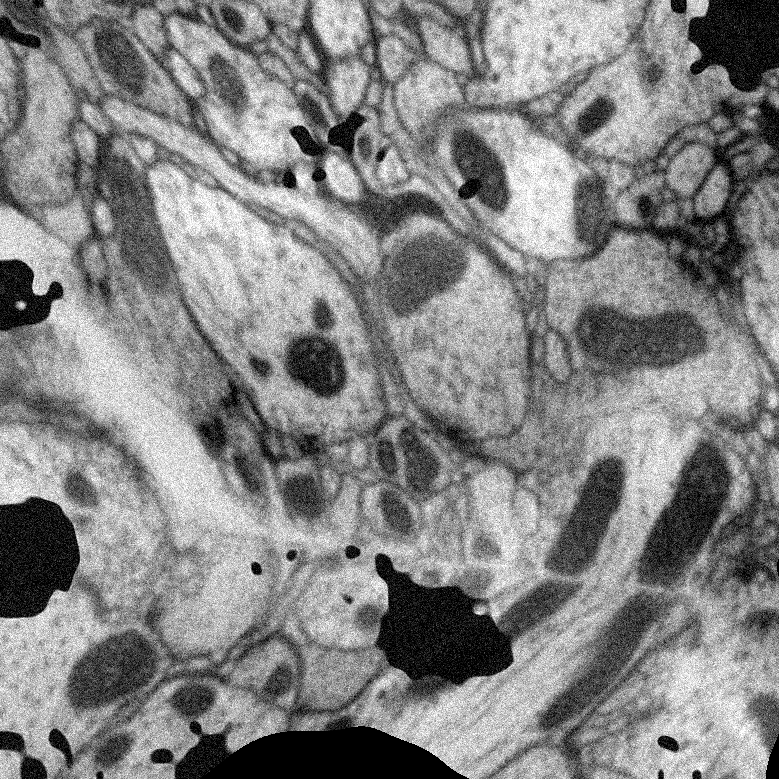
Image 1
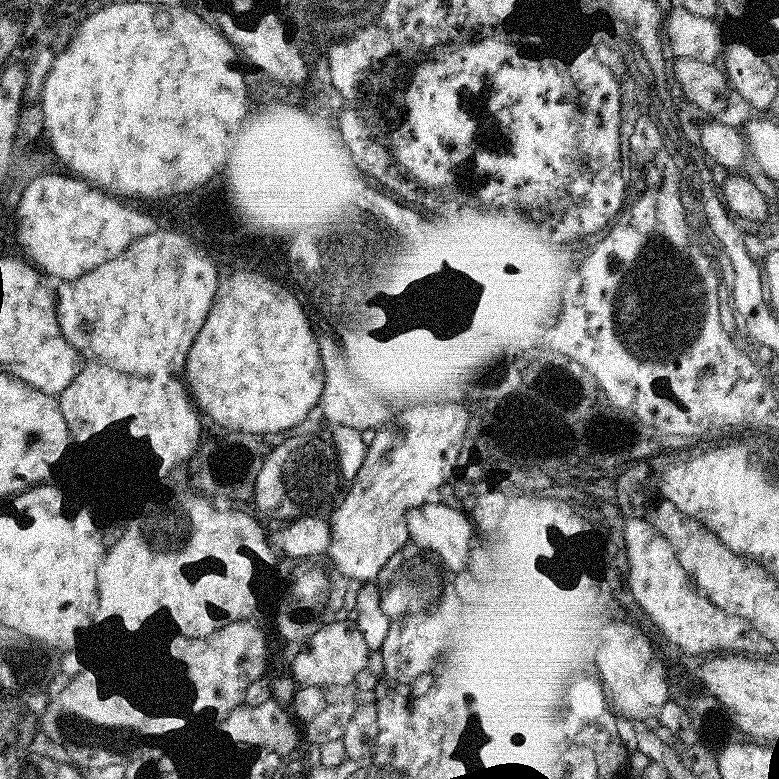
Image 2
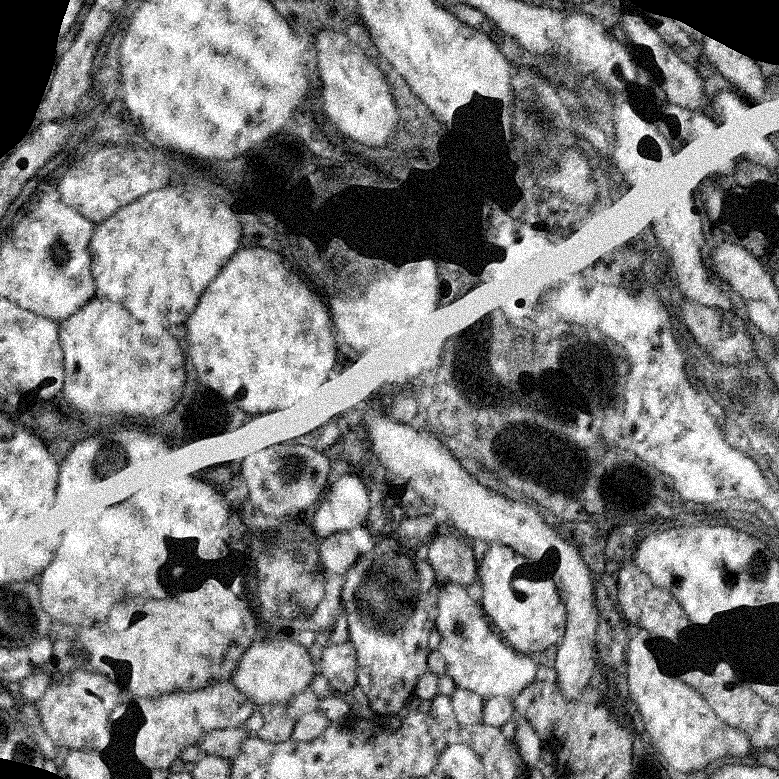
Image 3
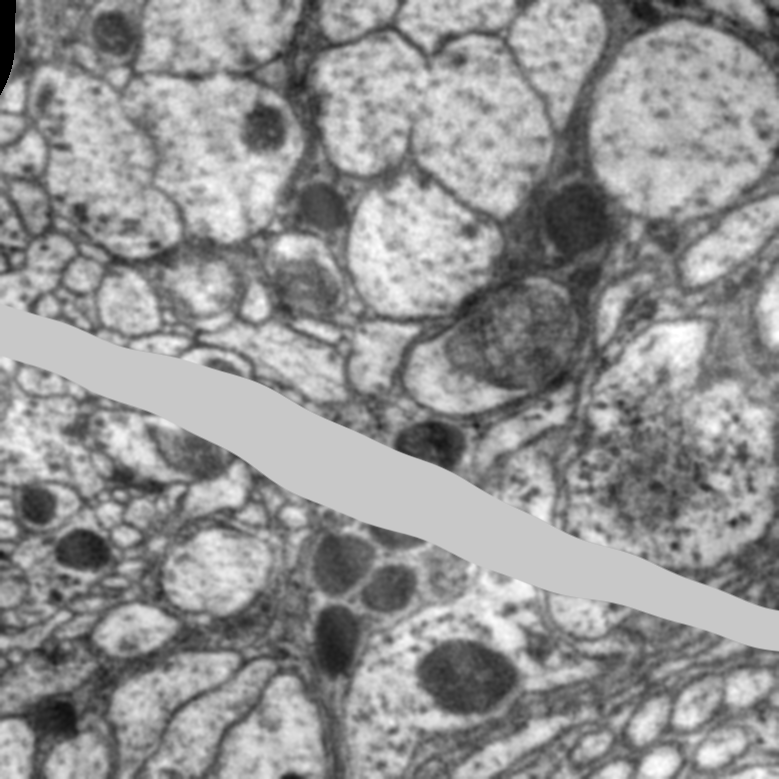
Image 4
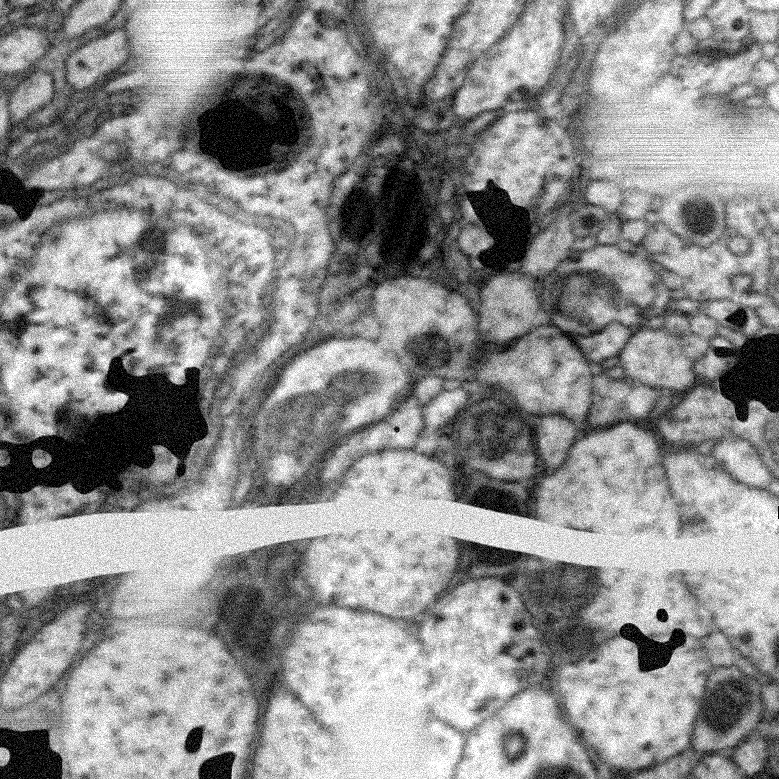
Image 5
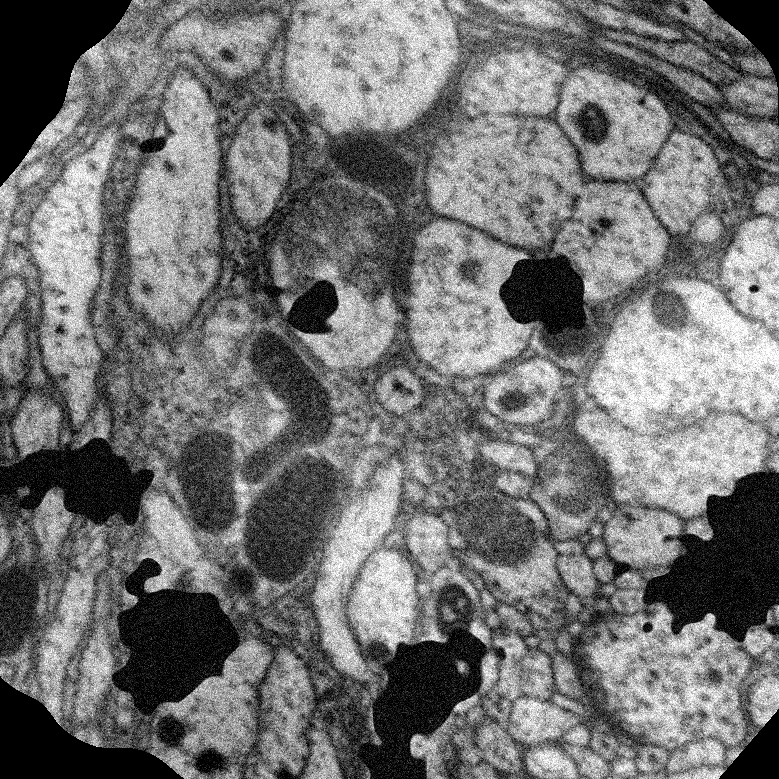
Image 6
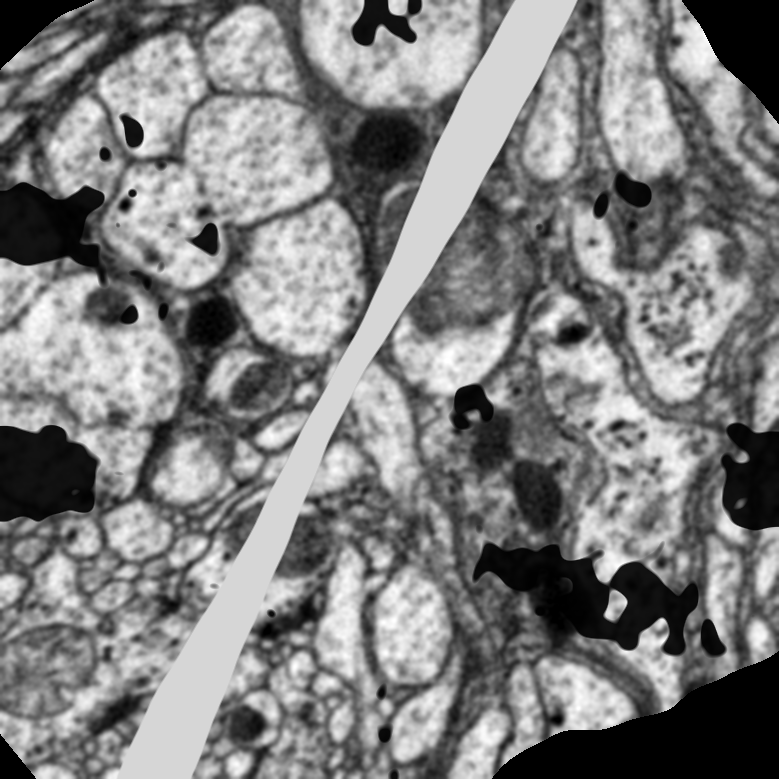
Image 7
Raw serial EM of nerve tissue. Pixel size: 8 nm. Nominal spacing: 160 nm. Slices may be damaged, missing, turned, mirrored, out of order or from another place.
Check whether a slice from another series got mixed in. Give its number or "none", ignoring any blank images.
1

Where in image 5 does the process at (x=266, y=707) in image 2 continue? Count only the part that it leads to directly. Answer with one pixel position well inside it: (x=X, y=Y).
(x=742, y=461)

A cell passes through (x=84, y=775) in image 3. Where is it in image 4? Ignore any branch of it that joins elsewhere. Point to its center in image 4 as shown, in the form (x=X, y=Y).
(x=7, y=127)

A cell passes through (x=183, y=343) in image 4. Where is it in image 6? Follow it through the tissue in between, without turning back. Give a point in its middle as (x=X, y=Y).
(x=577, y=571)

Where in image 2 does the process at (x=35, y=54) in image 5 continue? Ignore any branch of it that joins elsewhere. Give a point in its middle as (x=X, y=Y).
(x=748, y=73)

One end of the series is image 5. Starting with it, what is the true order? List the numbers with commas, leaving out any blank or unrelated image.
5, 2, 4, 7, 3, 6

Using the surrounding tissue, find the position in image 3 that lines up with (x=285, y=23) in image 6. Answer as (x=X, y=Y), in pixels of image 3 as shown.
(x=275, y=10)

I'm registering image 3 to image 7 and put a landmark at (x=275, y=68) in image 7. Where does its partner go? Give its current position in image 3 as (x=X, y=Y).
(x=134, y=169)

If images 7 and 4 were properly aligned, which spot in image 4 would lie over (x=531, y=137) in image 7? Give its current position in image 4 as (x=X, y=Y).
(x=672, y=258)

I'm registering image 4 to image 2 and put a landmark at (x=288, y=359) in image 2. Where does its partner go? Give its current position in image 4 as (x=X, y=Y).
(x=422, y=284)

